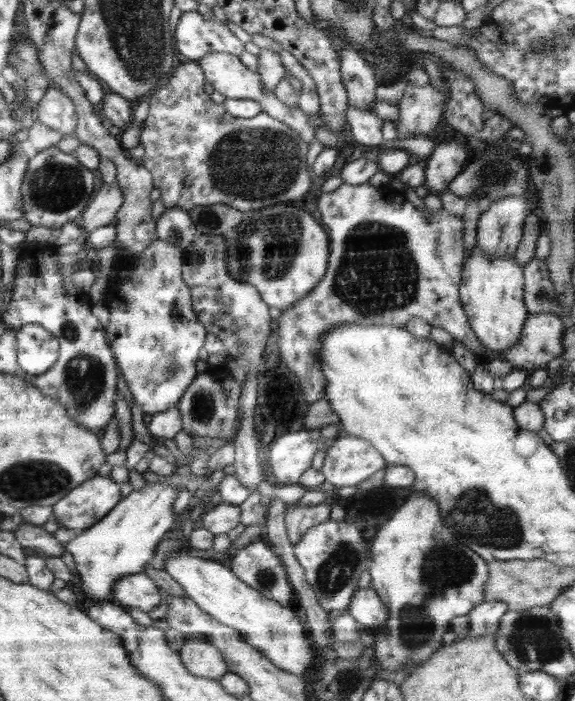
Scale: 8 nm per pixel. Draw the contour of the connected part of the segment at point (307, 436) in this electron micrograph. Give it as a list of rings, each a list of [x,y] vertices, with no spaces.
[[[318,429],[291,430],[272,442],[267,448],[272,481],[278,485],[297,484],[302,473],[311,467],[322,442]]]

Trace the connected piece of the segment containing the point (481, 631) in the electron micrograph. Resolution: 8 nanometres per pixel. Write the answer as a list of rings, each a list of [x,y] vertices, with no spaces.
[[[486,600],[468,612],[470,631],[473,636],[495,634],[499,630],[499,623],[508,611],[508,606],[500,600]]]

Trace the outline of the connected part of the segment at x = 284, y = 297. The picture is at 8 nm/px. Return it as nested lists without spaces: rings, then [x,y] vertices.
[[[295,203],[259,209],[234,230],[224,232],[228,275],[244,285],[250,283],[269,307],[281,311],[304,298],[326,275],[330,240],[324,226]]]

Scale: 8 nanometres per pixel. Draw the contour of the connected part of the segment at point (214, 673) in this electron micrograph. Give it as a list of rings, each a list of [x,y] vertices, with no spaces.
[[[200,639],[187,641],[179,652],[181,662],[190,674],[220,681],[230,671],[216,646]]]

